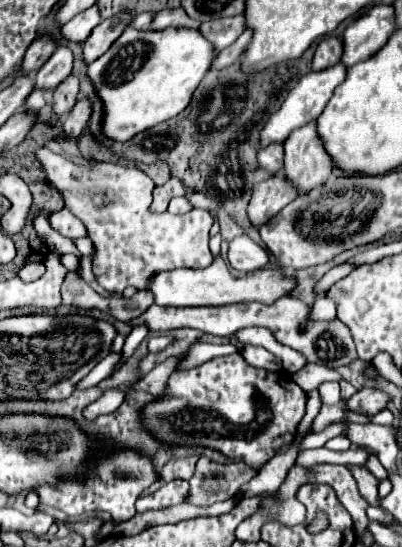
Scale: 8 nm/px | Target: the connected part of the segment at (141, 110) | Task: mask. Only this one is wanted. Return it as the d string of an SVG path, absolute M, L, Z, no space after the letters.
M127 28L101 58L89 64L89 78L105 104L103 134L111 140L125 142L181 114L209 72L215 56L217 50L213 44L193 28Z

